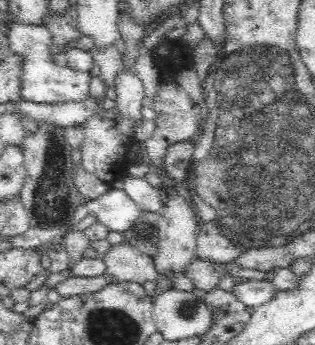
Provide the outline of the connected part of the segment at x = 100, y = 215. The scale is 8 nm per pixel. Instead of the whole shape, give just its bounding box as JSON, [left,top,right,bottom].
[81,188,141,234]

